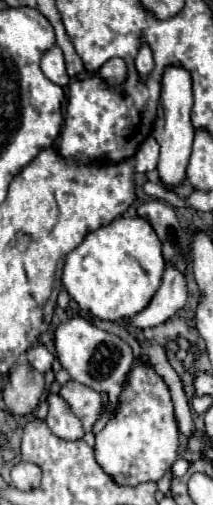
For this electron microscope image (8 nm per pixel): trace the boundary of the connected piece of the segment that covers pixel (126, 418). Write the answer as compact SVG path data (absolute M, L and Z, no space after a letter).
M137 363L133 367L113 419L95 437L97 463L119 485L135 487L145 481L159 481L171 469L179 451L179 433L169 387L151 365Z

